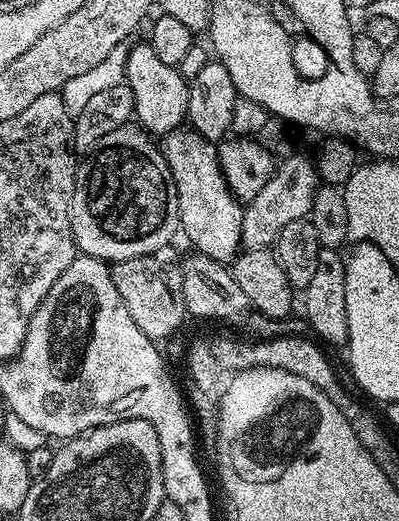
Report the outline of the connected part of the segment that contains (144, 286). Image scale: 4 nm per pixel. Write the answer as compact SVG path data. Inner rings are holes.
M156 256L131 258L113 262L110 266L114 288L118 288L118 296L122 296L126 312L130 312L130 320L134 320L134 324L138 324L138 328L153 340L170 337L186 319L181 275L171 274L158 259Z

